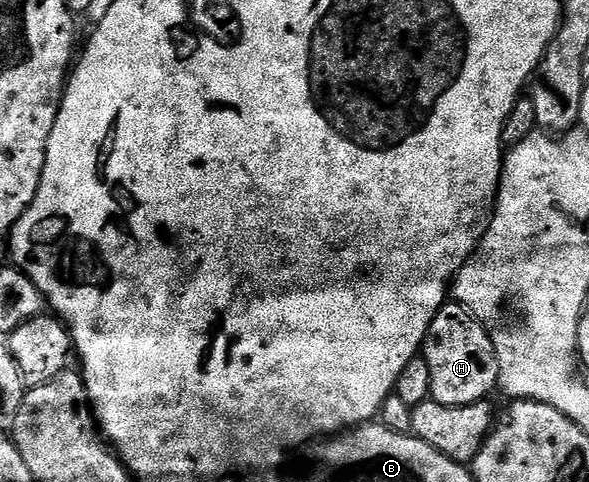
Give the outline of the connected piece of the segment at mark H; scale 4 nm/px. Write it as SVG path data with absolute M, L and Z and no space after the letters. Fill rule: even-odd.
M448 302L433 318L427 331L421 354L429 362L431 374L430 399L445 406L469 406L488 399L499 383L499 359L495 353L488 325L478 320L470 308L458 302Z

